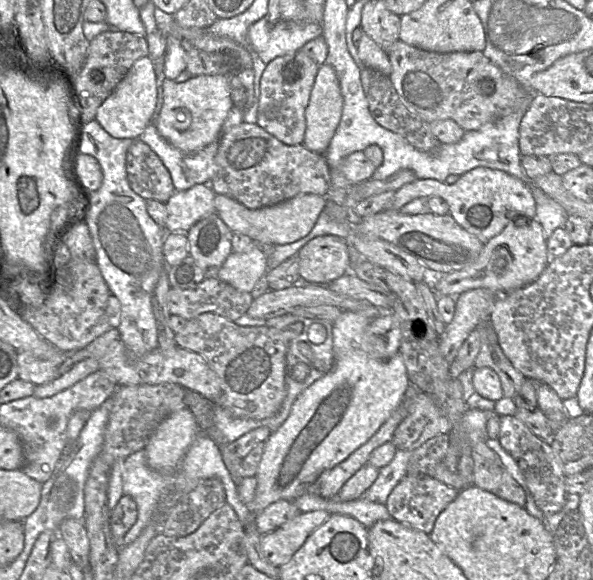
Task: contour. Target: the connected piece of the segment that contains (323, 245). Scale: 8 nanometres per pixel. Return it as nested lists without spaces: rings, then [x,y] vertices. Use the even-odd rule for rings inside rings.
[[[318,236],[298,251],[299,276],[305,284],[328,285],[352,272],[352,260],[345,239]]]

